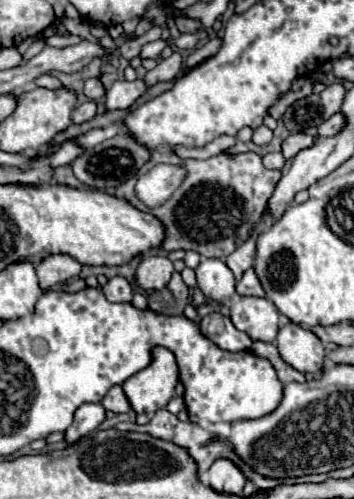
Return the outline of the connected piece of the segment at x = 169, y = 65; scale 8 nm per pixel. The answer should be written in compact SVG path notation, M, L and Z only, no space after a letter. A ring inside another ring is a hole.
M173 52L169 58L159 60L159 64L157 64L153 70L149 70L149 72L143 76L143 80L145 80L147 86L153 86L153 84L165 82L165 80L175 80L175 76L179 74L181 66L183 66L181 54L179 54L179 52Z

